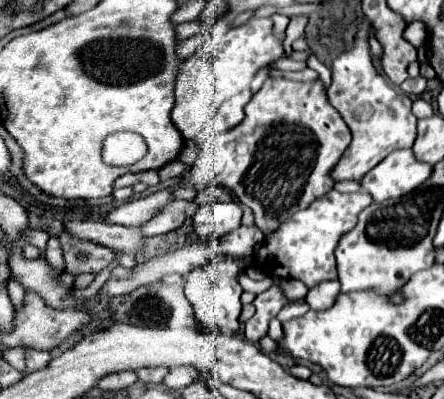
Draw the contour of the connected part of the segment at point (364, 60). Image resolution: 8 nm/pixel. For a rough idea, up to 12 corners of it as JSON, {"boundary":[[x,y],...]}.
{"boundary":[[368,19],[332,63],[328,99],[352,131],[332,173],[360,181],[412,147],[412,99],[376,71]]}

